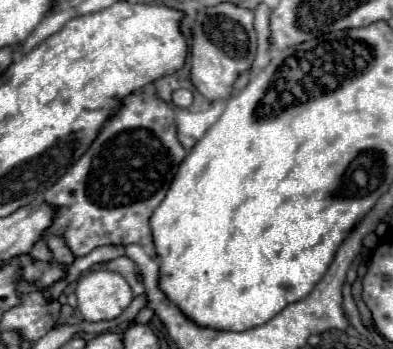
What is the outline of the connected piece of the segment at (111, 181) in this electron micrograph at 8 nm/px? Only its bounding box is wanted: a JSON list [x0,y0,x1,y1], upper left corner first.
[45,92,185,256]

